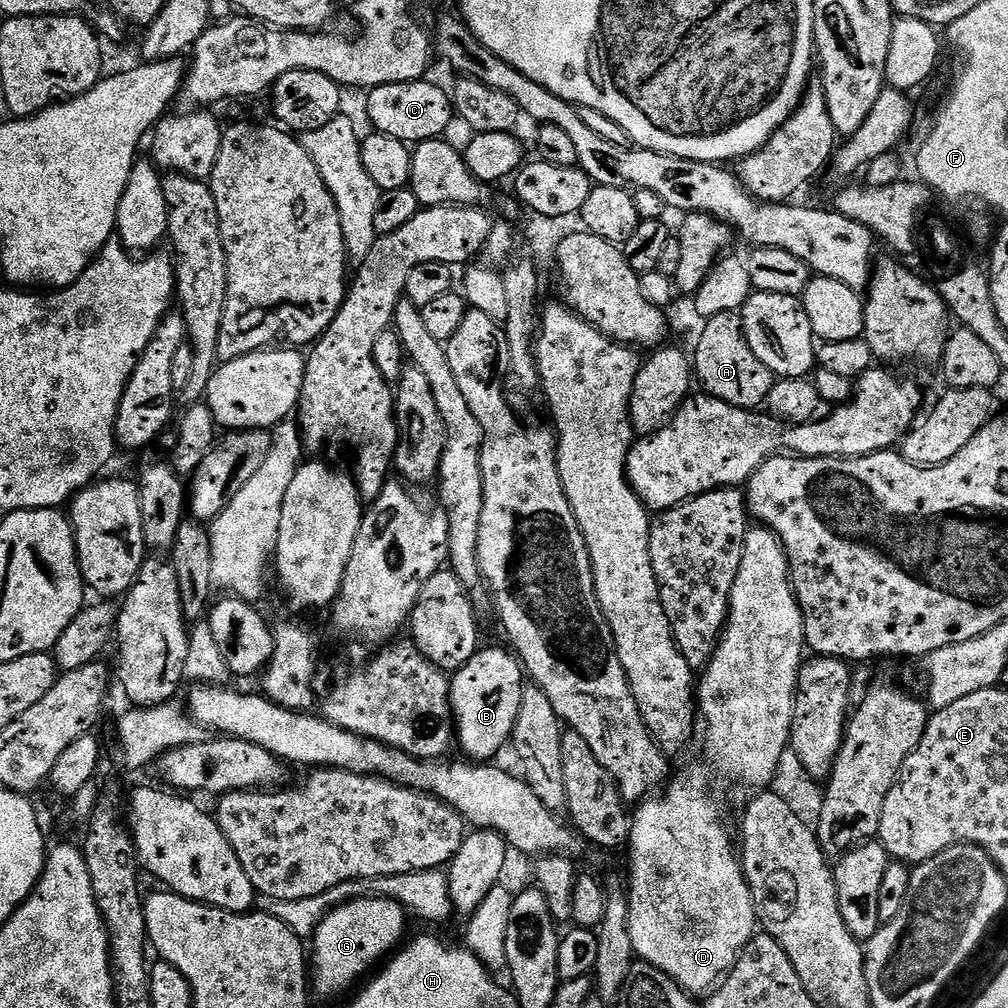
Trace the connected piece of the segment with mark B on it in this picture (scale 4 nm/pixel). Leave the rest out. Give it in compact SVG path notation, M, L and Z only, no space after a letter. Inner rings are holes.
M481 647L450 680L454 736L458 748L472 762L491 761L491 756L498 755L500 747L511 741L514 722L522 706L526 673L519 659L504 648Z

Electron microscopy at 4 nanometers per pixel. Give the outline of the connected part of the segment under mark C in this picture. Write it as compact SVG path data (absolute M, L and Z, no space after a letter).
M431 79L415 80L414 82L402 82L401 84L387 84L371 89L368 96L368 120L375 131L382 134L390 134L390 138L398 138L404 144L415 146L423 140L434 140L445 135L444 131L454 121L454 105L452 97L444 92L436 84L431 84Z

